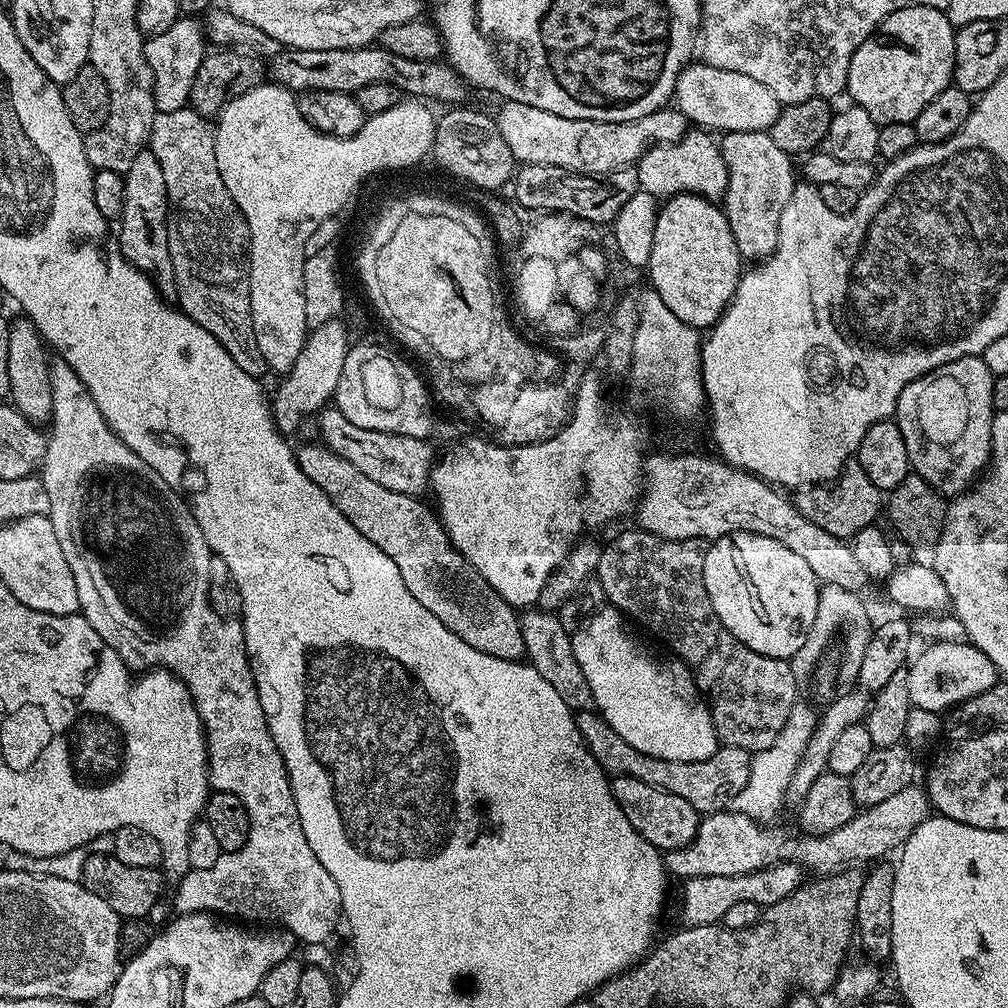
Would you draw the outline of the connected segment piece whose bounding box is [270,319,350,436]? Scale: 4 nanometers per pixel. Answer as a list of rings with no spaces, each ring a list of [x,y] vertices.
[[[333,319],[315,327],[298,354],[298,360],[291,370],[283,375],[283,380],[275,394],[272,394],[270,407],[276,428],[285,436],[291,436],[307,414],[315,415],[336,395],[341,381],[342,366],[350,347],[347,327],[343,321]]]

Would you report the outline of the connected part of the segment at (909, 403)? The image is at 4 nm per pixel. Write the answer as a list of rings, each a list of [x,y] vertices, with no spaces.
[[[983,355],[963,356],[910,382],[898,398],[894,419],[906,442],[911,471],[945,498],[967,492],[992,459],[993,379]]]

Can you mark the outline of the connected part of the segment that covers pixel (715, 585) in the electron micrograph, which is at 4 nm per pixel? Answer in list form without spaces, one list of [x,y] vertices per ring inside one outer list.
[[[731,532],[707,545],[702,576],[714,614],[750,650],[791,661],[812,635],[822,587],[814,570],[794,550],[762,534]]]

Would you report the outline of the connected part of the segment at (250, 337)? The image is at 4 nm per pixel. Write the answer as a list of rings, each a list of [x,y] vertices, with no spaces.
[[[191,107],[157,112],[152,119],[150,150],[166,177],[168,249],[176,283],[175,299],[181,312],[207,326],[214,338],[226,346],[226,354],[246,374],[260,378],[269,371],[269,366],[262,358],[262,350],[258,350],[258,338],[254,338],[248,281],[248,223],[234,198],[230,198],[222,174],[218,174],[215,141],[209,117],[199,116]]]

